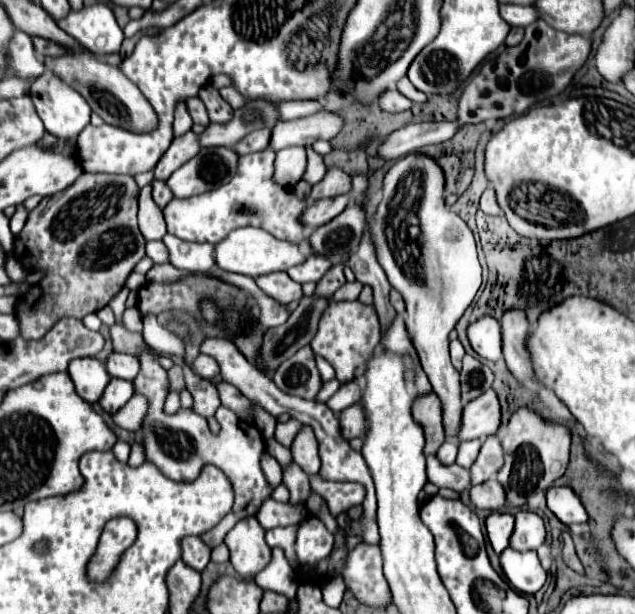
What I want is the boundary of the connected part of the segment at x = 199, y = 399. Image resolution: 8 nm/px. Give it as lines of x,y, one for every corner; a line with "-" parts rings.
184,367
184,379
186,379
186,389
192,393
194,397
194,405
192,411
212,419
216,409
220,407
220,399
218,399
218,391
214,391
214,383
206,381
206,379
198,379
188,367

